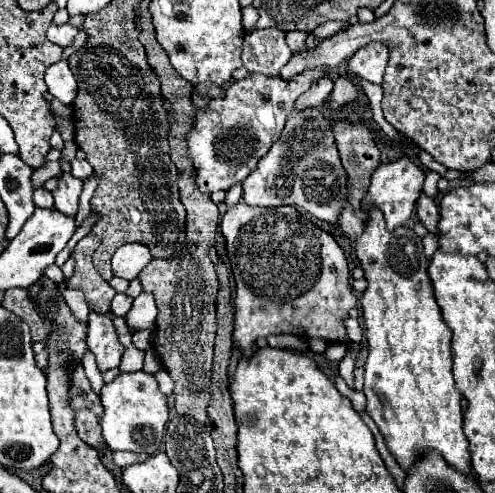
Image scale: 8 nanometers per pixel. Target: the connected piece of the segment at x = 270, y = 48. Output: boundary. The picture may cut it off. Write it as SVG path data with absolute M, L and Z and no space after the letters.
M276 28L254 30L246 34L242 46L242 64L248 72L278 76L280 68L290 60L292 50L284 40L284 32Z

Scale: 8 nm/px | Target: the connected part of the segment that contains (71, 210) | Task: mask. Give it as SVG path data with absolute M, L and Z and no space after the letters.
M64 172L58 178L56 190L52 192L52 196L54 196L54 208L60 210L62 214L76 216L80 192L82 192L82 180L74 178L70 172Z

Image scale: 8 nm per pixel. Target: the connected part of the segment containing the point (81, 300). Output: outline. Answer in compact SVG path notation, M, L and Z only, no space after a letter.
M62 290L62 296L64 296L66 304L70 306L70 310L74 312L74 316L86 324L90 308L88 308L88 304L86 304L84 294L82 294L80 290Z

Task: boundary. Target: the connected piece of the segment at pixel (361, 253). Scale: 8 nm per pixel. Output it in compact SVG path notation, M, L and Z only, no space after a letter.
M370 208L368 220L364 222L364 232L354 240L354 252L368 282L360 298L362 330L368 344L368 360L364 366L366 382L362 390L368 398L366 412L378 424L390 452L402 470L408 470L408 466L414 464L414 460L422 454L422 448L434 448L446 458L450 466L462 470L462 474L474 474L470 466L468 440L462 432L462 394L452 378L452 332L442 320L430 278L426 274L428 258L424 256L422 238L406 226L388 232L382 212L378 208Z

